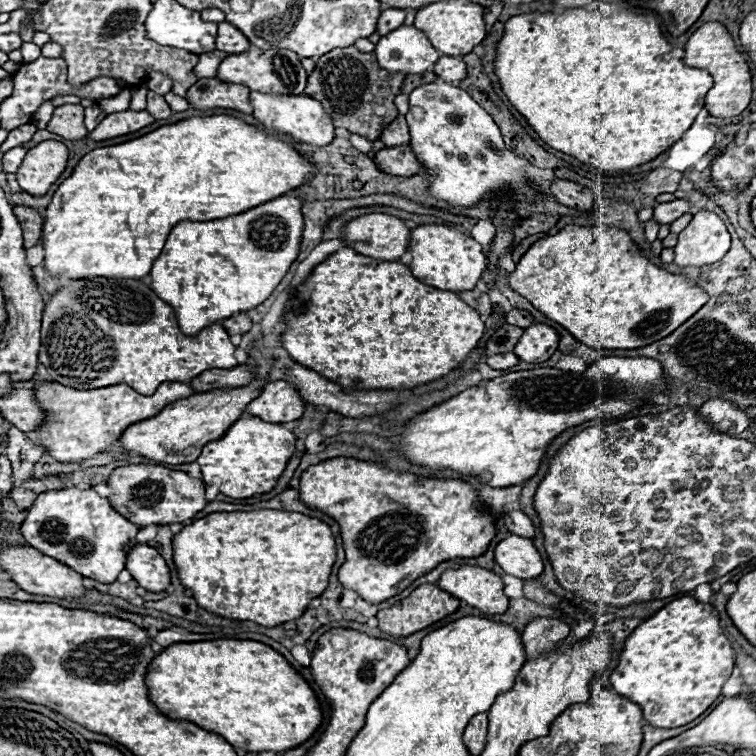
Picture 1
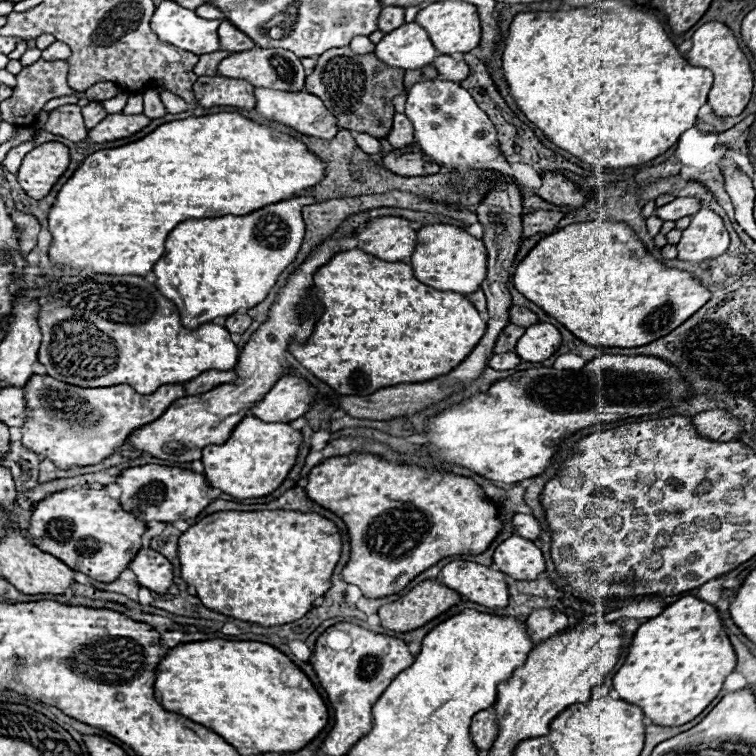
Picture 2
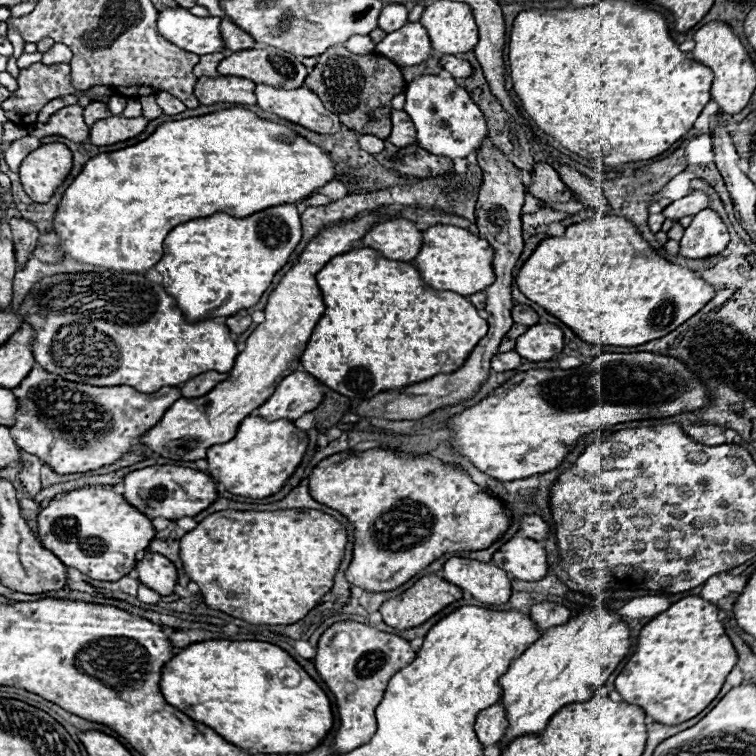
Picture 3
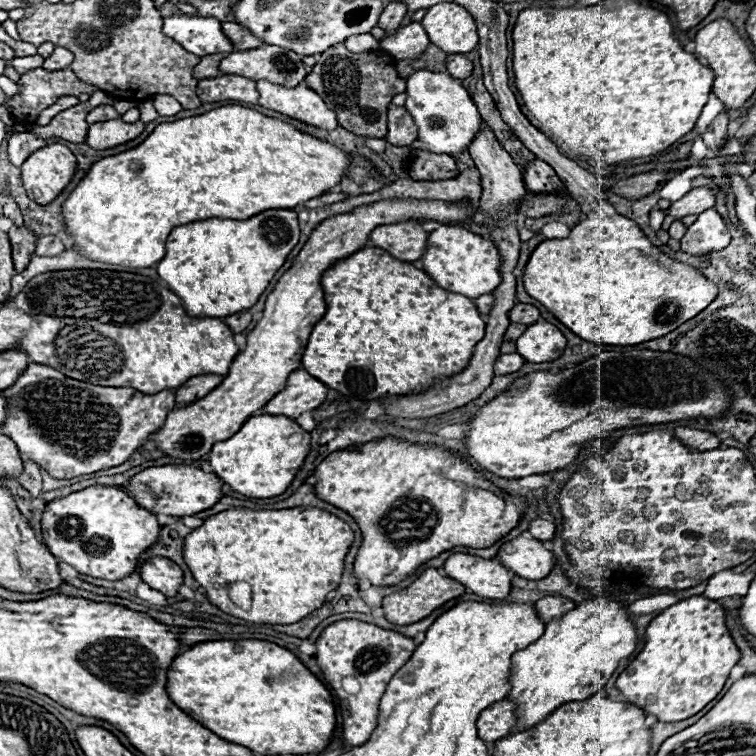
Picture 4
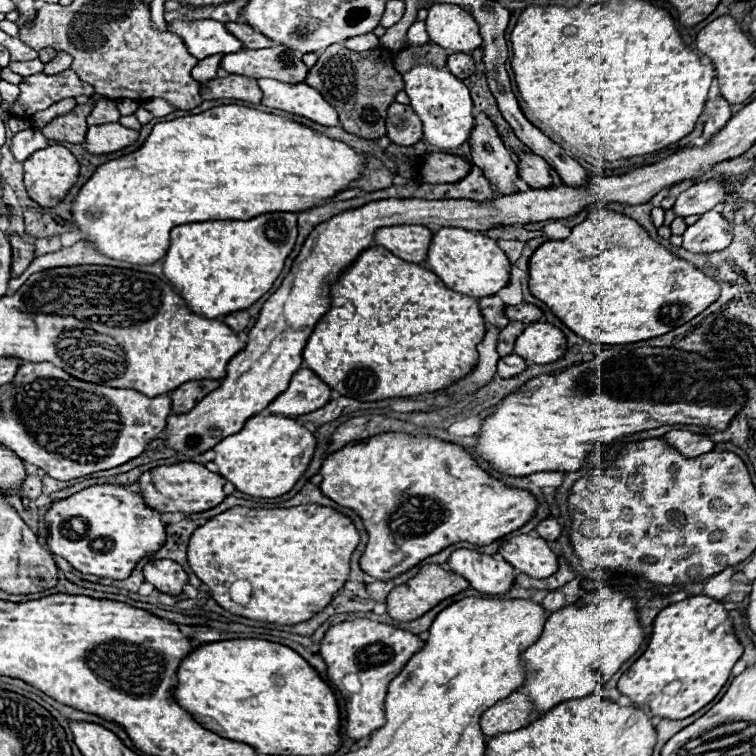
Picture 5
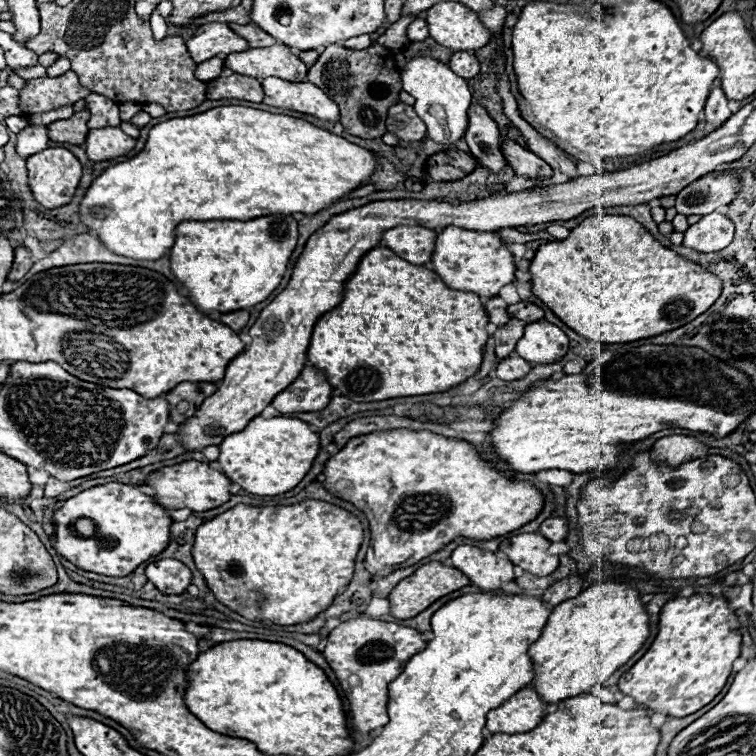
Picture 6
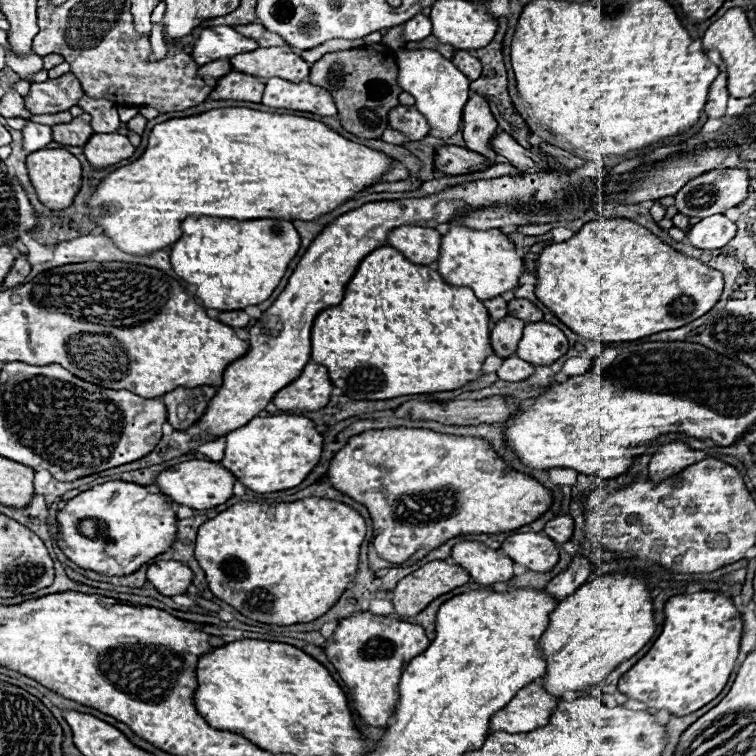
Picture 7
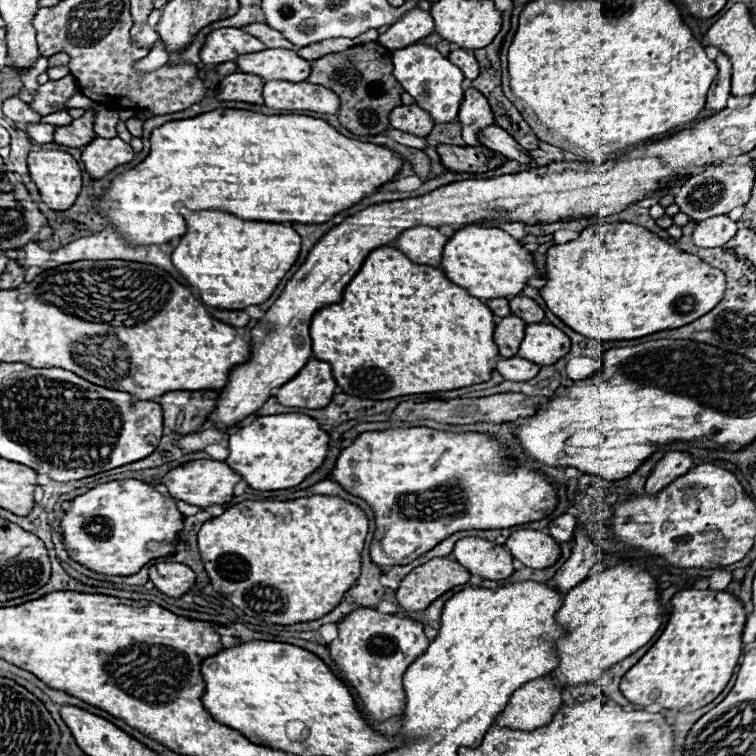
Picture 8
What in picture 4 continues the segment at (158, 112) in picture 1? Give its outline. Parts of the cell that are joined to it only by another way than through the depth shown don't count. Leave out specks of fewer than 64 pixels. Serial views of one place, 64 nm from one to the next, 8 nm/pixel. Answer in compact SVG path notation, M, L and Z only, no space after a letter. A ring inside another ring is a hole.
M152 98L140 100L140 102L138 102L138 108L140 108L140 120L142 120L144 124L148 124L148 122L152 122L152 120L158 118L158 114L156 114L156 110L154 110L154 106L152 106Z

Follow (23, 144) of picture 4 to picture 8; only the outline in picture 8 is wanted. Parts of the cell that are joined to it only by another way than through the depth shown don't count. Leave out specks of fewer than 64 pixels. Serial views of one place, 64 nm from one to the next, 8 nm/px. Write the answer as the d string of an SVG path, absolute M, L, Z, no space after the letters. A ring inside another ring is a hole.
M30 124L28 126L28 136L32 144L46 144L54 142L54 124Z

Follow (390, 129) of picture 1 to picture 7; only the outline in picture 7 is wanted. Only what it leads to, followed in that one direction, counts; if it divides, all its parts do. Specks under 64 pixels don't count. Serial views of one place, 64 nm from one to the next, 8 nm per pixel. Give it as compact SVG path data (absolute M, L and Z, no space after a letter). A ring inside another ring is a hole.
M414 106L392 108L388 114L388 126L406 134L410 140L422 140L430 132L426 118Z

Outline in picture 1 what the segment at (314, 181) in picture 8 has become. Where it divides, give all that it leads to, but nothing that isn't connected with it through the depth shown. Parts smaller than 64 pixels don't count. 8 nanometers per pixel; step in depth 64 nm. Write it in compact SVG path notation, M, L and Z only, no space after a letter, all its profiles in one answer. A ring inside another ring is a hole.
M218 114L218 116L204 116L204 118L188 118L188 120L180 120L176 124L168 124L168 126L160 126L158 130L118 144L118 146L106 146L106 148L96 148L92 152L88 152L78 166L74 168L72 176L66 178L58 190L52 196L52 202L48 204L46 210L46 218L44 218L44 250L46 250L46 270L52 272L52 276L60 276L60 274L68 274L68 278L88 278L88 276L106 276L106 278L144 278L146 274L150 274L150 268L154 264L154 260L160 256L166 236L170 234L170 230L182 222L182 220L212 220L212 218L224 218L230 214L242 214L250 208L256 208L272 198L284 196L286 192L306 184L306 180L310 180L310 176L314 176L314 164L310 164L310 160L306 160L302 154L298 154L294 150L294 146L290 142L280 140L278 136L266 134L262 130L258 130L256 126L250 126L246 122L242 122L240 118L234 116L226 116L226 114Z

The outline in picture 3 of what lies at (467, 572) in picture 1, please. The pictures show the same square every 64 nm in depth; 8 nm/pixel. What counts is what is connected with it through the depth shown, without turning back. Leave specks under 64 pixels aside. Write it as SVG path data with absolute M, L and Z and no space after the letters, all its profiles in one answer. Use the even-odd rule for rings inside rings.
M450 558L442 568L442 578L450 580L450 584L458 584L486 604L504 604L512 594L508 574L490 562Z

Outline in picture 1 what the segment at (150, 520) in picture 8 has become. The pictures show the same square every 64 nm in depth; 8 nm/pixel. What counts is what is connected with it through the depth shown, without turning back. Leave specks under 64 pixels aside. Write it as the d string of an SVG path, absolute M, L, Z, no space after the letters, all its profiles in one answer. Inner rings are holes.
M64 488L42 492L28 508L20 532L24 534L26 544L42 554L56 558L82 576L112 584L126 568L126 556L130 548L138 544L136 534L140 528L116 512L110 500L98 492Z

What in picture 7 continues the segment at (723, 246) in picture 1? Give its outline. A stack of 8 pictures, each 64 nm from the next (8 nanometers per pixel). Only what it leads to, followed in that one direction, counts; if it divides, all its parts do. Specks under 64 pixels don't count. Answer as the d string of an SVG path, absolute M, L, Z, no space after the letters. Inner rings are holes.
M714 214L702 218L688 234L692 246L700 250L716 250L726 246L736 234L736 224L728 220L724 214Z

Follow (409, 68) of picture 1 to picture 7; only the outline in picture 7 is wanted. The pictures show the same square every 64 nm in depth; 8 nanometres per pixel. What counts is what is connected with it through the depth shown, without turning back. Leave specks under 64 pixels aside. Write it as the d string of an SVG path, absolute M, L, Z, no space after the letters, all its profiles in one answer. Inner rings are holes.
M418 14L418 16L414 16L414 18L410 18L408 22L402 24L404 42L416 42L416 40L422 40L430 34L432 34L432 22L424 14Z

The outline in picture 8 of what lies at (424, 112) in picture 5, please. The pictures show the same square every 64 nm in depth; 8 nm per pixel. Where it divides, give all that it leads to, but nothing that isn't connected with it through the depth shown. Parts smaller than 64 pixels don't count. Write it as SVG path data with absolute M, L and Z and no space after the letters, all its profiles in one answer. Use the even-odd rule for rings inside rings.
M410 44L402 50L394 50L392 56L394 64L394 76L402 84L402 88L416 98L416 104L420 108L426 108L436 124L452 122L458 116L458 108L464 100L464 74L450 64L436 48L426 44Z

